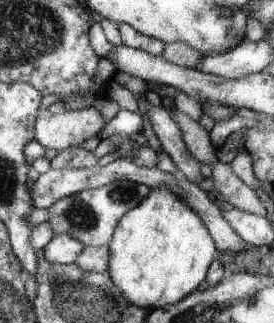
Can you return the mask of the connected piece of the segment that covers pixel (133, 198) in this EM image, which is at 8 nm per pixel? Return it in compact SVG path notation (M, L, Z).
M116 180L94 189L65 196L48 208L48 224L52 226L54 234L68 234L80 240L86 247L107 246L111 241L116 224L120 218L132 208L136 208L148 194L151 188L143 184L135 184L128 180Z

